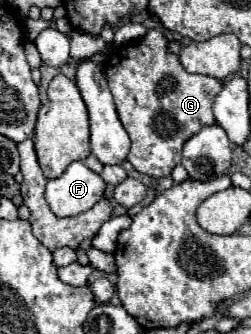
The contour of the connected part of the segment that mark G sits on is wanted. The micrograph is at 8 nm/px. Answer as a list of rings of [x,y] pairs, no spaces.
[[[162,30],[148,32],[136,44],[118,46],[114,50],[114,54],[110,56],[104,72],[106,72],[110,92],[114,96],[118,116],[120,116],[120,120],[122,120],[122,124],[124,124],[124,128],[130,134],[130,140],[132,140],[128,162],[140,174],[146,174],[146,176],[152,176],[152,178],[170,176],[172,168],[182,158],[184,142],[190,136],[194,136],[202,126],[208,126],[208,124],[216,122],[214,114],[212,114],[212,102],[214,102],[214,96],[222,90],[222,82],[216,80],[216,78],[210,78],[210,76],[202,76],[202,74],[188,74],[182,68],[178,56],[170,54],[166,50],[166,38],[162,34]]]

